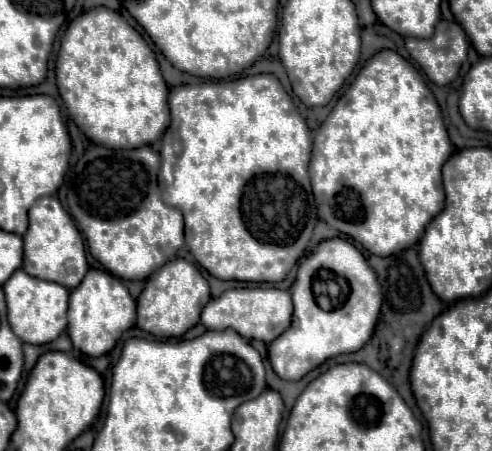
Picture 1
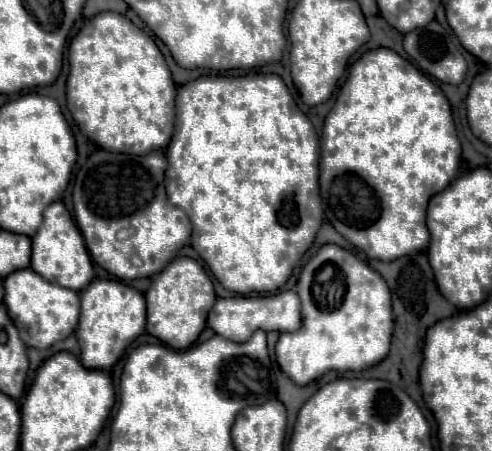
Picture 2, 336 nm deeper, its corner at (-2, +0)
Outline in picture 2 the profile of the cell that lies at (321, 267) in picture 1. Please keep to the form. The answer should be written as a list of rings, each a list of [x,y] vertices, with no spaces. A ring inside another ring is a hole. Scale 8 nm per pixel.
[[[324,245],[320,251],[306,263],[296,283],[296,293],[302,301],[302,327],[294,333],[282,333],[276,343],[276,361],[280,369],[296,383],[308,385],[322,377],[328,371],[362,371],[380,363],[390,349],[390,337],[394,329],[392,319],[392,295],[382,275],[376,273],[370,265],[360,261],[348,249],[338,245]]]

